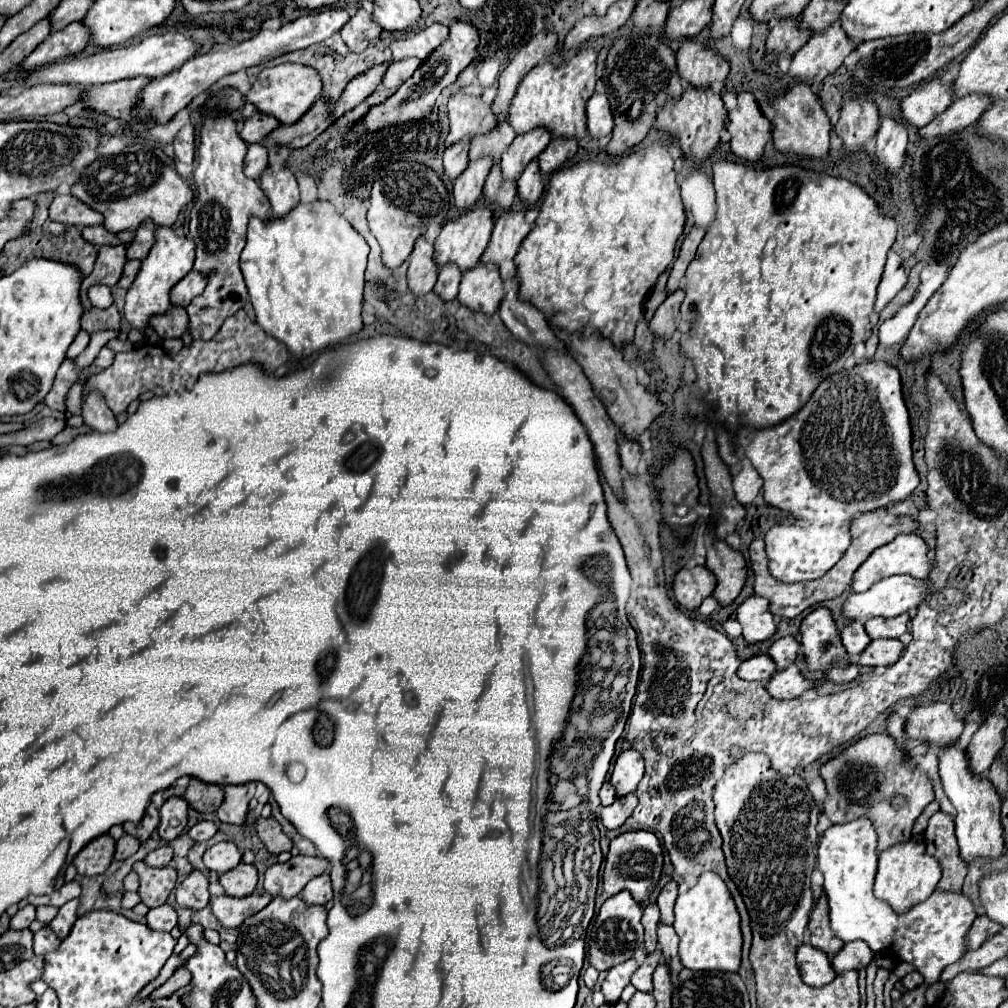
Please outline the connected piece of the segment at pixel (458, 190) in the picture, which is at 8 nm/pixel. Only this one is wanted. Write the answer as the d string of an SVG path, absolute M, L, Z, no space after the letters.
M491 158L471 162L469 168L453 182L453 202L459 210L469 210L473 204L477 204L491 166Z

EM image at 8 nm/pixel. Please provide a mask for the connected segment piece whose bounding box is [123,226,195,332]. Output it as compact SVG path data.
M159 226L159 230L155 232L155 246L151 248L149 256L143 260L143 266L133 282L133 286L129 288L127 296L125 296L125 308L123 308L123 316L127 318L127 322L131 324L131 328L145 332L149 318L159 316L159 314L167 314L171 310L171 302L169 302L169 292L171 288L185 278L191 268L193 268L193 260L195 260L195 244L191 238L179 238L173 228L165 228Z

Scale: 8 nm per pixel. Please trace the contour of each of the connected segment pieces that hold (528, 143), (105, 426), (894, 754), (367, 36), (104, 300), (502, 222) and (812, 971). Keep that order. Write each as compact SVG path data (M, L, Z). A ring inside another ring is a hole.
M531 130L523 136L517 136L511 146L501 156L501 172L505 180L517 180L523 168L535 160L551 142L551 134L547 130Z
M89 394L83 398L83 420L97 432L113 432L117 428L115 414L107 408L99 394Z
M869 734L857 740L837 758L823 764L821 776L827 784L825 814L831 820L831 824L845 824L863 814L871 816L879 832L877 844L879 852L911 838L913 822L919 818L923 808L933 800L931 780L921 770L903 764L903 754L889 734ZM893 794L903 794L907 798L907 804L899 810L891 808L887 800Z
M363 8L357 10L357 14L339 30L341 38L345 40L345 44L353 50L353 52L361 52L371 40L377 40L381 34L379 24L373 22L371 14L367 14ZM363 34L363 42L359 42L357 38Z
M91 286L89 288L89 302L95 308L109 308L113 304L111 288L109 286Z
M505 212L495 222L487 250L481 256L481 264L497 264L501 278L511 280L515 276L513 256L517 254L521 242L531 232L531 226L525 222L523 212Z
M803 944L797 950L797 968L801 974L801 980L807 986L823 988L825 984L835 980L835 970L831 968L831 960L825 952L819 952L811 944Z

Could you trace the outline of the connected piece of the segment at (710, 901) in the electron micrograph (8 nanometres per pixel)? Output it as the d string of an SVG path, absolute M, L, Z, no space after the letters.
M715 872L701 874L699 882L687 892L681 894L675 902L675 924L673 928L679 934L679 958L681 964L689 970L721 970L721 972L737 972L741 966L741 946L743 946L743 934L741 934L741 918L737 912L737 906L725 886L725 882Z

